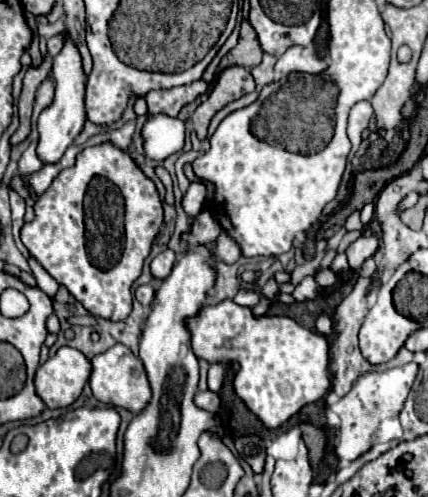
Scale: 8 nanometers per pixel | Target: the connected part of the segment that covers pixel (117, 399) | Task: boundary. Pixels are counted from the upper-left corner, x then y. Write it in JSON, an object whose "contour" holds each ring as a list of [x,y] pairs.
{"contour":[[[115,344],[107,348],[105,352],[91,358],[91,374],[89,374],[89,386],[93,390],[93,396],[109,406],[121,406],[131,410],[133,414],[139,414],[143,410],[143,404],[151,400],[151,388],[147,384],[147,374],[143,372],[141,360],[123,344]]]}

